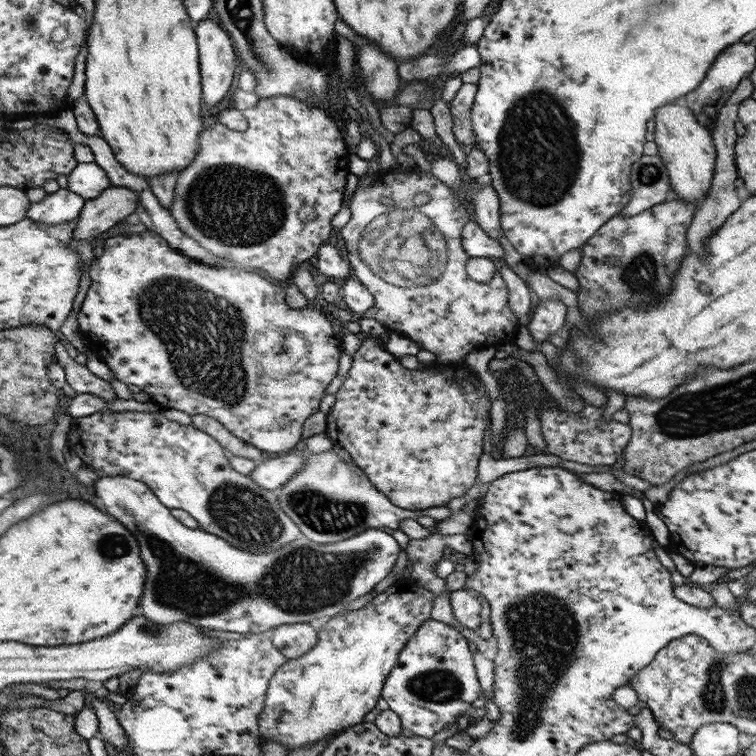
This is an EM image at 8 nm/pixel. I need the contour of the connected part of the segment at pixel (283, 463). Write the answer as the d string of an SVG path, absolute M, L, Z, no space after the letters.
M303 452L282 454L259 462L249 477L260 486L275 491L284 486L284 483L288 483L288 479L292 478L296 471L302 469L304 461L306 461L306 454Z

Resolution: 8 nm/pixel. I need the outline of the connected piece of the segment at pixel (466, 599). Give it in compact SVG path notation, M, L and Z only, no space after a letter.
M466 588L451 592L449 598L456 620L458 620L463 627L472 629L478 635L479 627L482 623L482 616L480 616L482 600L466 590Z

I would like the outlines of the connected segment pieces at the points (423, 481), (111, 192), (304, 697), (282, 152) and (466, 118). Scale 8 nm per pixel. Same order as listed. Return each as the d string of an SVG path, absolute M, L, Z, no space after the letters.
M363 335L353 364L335 394L336 402L326 416L325 432L335 446L350 454L355 464L394 506L414 512L447 506L452 498L464 495L476 482L480 455L484 452L483 437L488 424L490 398L482 390L482 382L468 372L465 363L454 366L436 362L421 364L414 371L407 370L384 348L380 339Z
M110 186L98 197L87 199L81 212L76 219L74 235L76 240L95 238L118 222L127 218L136 210L138 205L136 190L124 188L124 186Z
M401 587L378 594L360 610L330 617L326 626L317 633L315 647L298 658L287 659L272 677L263 713L259 717L259 730L263 739L280 742L292 751L324 738L332 738L340 730L344 731L364 721L364 717L377 707L384 681L396 665L405 643L424 621L430 619L433 601L434 594L424 588L422 592L416 592Z
M275 97L270 99L260 99L253 108L243 112L243 116L248 122L248 129L243 132L227 130L223 125L214 123L209 125L204 133L199 136L200 151L196 156L195 162L182 170L176 179L174 198L169 209L177 226L186 236L197 240L205 249L219 258L226 258L244 267L247 270L260 270L268 278L279 280L282 284L292 279L297 267L302 262L306 262L317 254L322 243L330 236L333 229L332 220L336 212L340 210L344 200L344 188L346 188L346 178L351 172L351 156L345 144L345 137L337 128L325 112L318 108L310 108L305 103L291 97Z
M463 83L448 106L452 115L452 133L454 133L455 140L465 149L478 148L471 120L476 94L476 85Z

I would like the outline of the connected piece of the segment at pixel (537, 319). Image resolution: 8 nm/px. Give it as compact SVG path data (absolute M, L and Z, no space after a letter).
M541 300L534 310L530 324L524 329L524 333L536 338L538 344L548 342L551 334L563 333L566 324L566 306L558 300Z

